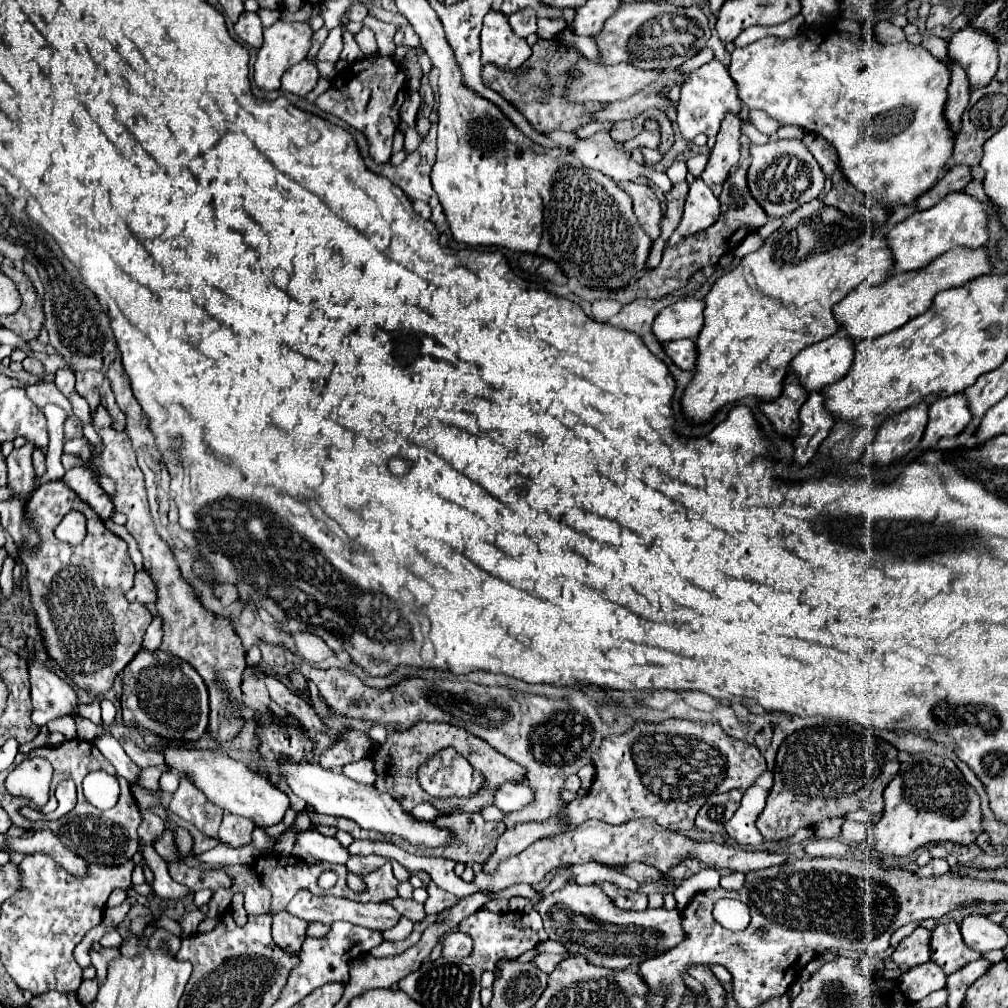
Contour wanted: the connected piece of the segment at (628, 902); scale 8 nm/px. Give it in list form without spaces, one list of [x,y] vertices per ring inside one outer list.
[[[626,890],[614,900],[614,904],[624,908],[624,910],[646,910],[648,908],[648,896],[644,892],[638,892],[638,890],[634,890],[634,892]]]

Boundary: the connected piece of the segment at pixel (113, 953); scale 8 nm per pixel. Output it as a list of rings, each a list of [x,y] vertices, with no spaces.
[[[102,948],[100,952],[90,950],[90,956],[92,956],[92,964],[94,964],[96,972],[98,972],[98,980],[104,982],[106,980],[106,972],[108,972],[108,964],[112,960],[116,960],[120,956],[120,952],[118,952],[118,948]]]

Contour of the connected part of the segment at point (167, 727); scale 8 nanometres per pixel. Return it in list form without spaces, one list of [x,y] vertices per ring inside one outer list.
[[[140,650],[122,672],[122,716],[128,730],[146,730],[168,742],[196,742],[208,726],[208,690],[198,672],[180,658],[162,650]]]

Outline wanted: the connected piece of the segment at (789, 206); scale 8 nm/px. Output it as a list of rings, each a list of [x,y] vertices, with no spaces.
[[[774,140],[762,146],[750,146],[752,164],[748,168],[748,186],[766,214],[788,216],[804,202],[810,202],[824,188],[824,172],[816,158],[800,140]]]

